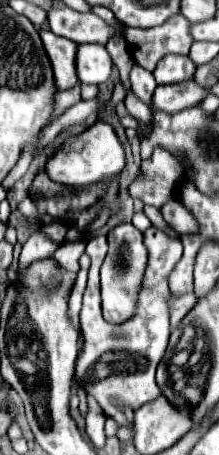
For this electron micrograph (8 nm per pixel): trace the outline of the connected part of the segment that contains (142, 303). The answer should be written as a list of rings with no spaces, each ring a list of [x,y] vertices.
[[[150,226],[144,232],[144,246],[148,248],[148,262],[142,278],[142,286],[138,292],[136,314],[124,324],[110,324],[102,318],[100,306],[100,274],[98,268],[104,262],[108,252],[108,242],[104,234],[98,234],[88,240],[86,254],[92,258],[92,266],[88,272],[88,286],[84,292],[84,302],[80,310],[80,334],[82,334],[82,350],[76,360],[74,382],[80,384],[86,394],[92,394],[104,414],[108,418],[122,416],[124,412],[112,404],[112,398],[118,402],[138,402],[138,406],[158,398],[162,392],[154,380],[156,366],[164,356],[168,346],[170,322],[168,322],[168,274],[182,258],[182,242],[178,238],[170,238],[156,226]]]

